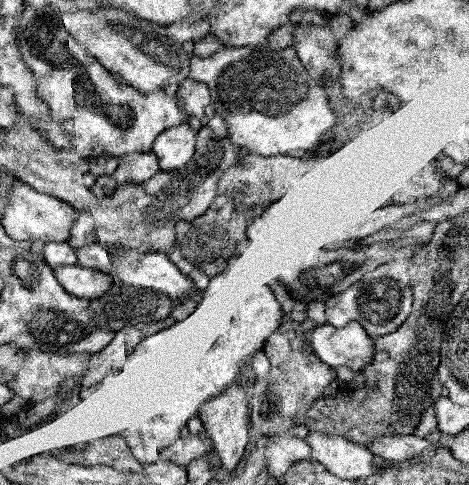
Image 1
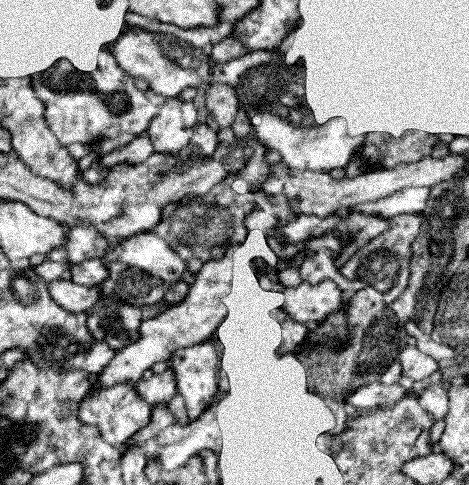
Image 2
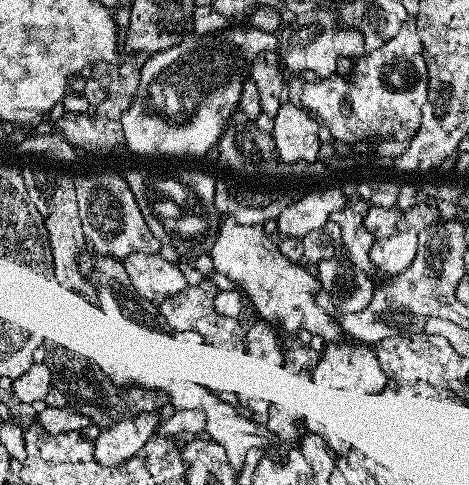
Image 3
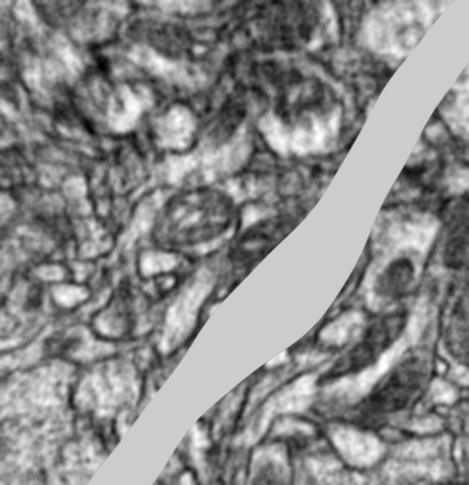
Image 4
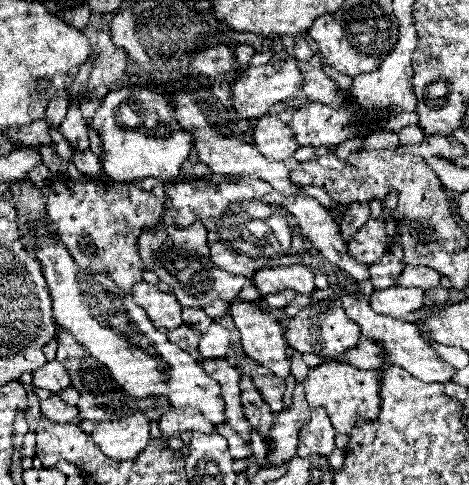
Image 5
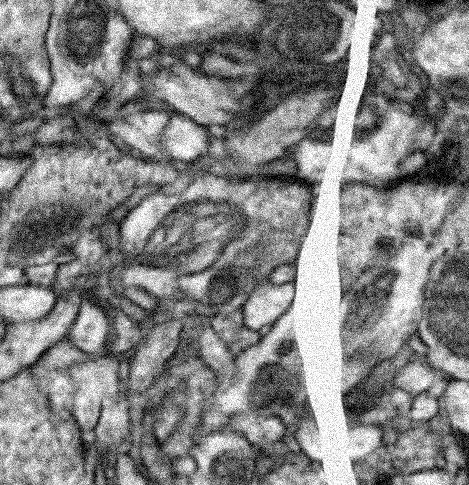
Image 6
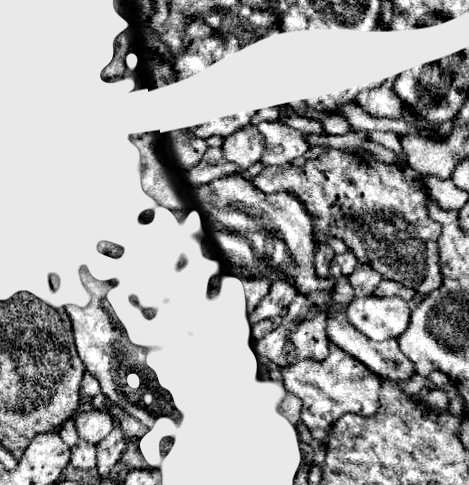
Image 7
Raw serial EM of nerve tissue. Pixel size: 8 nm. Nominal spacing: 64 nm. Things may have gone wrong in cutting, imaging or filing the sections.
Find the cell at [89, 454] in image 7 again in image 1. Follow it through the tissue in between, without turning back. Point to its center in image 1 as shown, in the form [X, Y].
[397, 449]

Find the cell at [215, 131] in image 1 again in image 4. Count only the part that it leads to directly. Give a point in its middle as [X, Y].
[224, 88]

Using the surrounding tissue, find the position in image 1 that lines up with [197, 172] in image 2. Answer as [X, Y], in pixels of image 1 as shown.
[201, 186]

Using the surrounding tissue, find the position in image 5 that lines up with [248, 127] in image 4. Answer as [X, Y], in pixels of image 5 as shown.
[207, 137]

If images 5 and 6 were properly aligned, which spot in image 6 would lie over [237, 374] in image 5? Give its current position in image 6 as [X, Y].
[185, 374]

